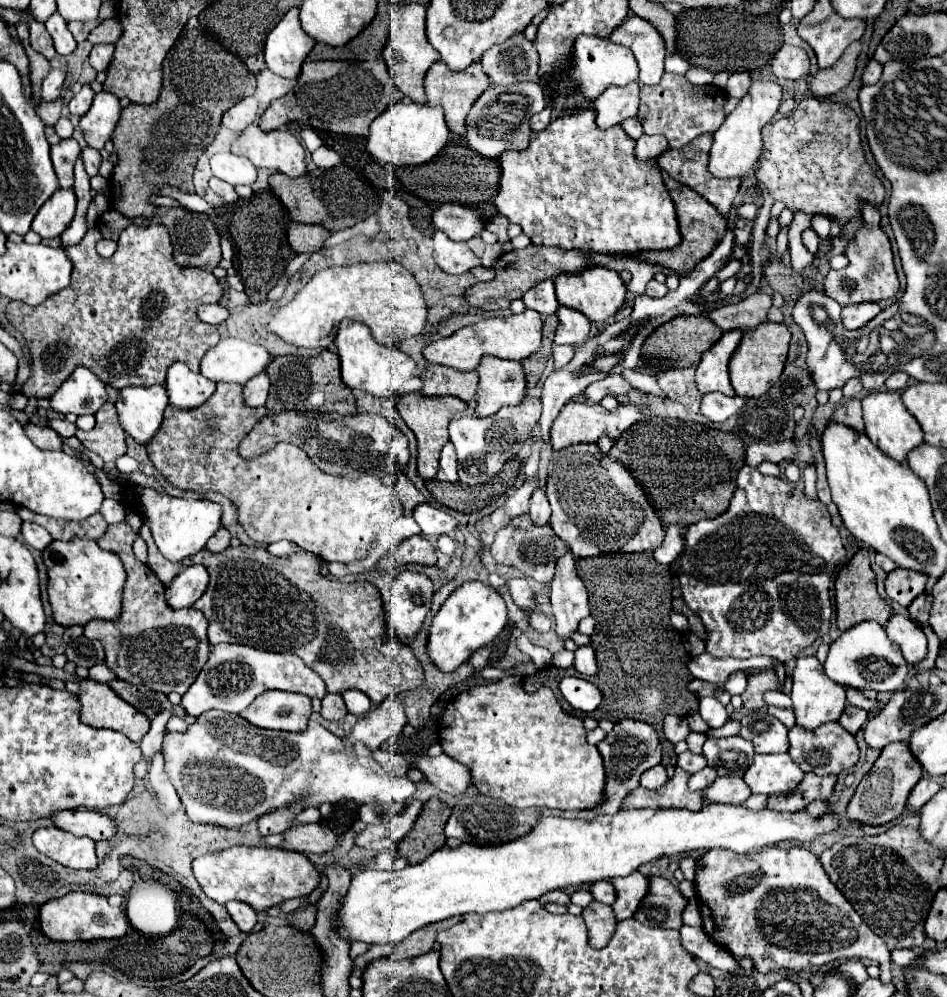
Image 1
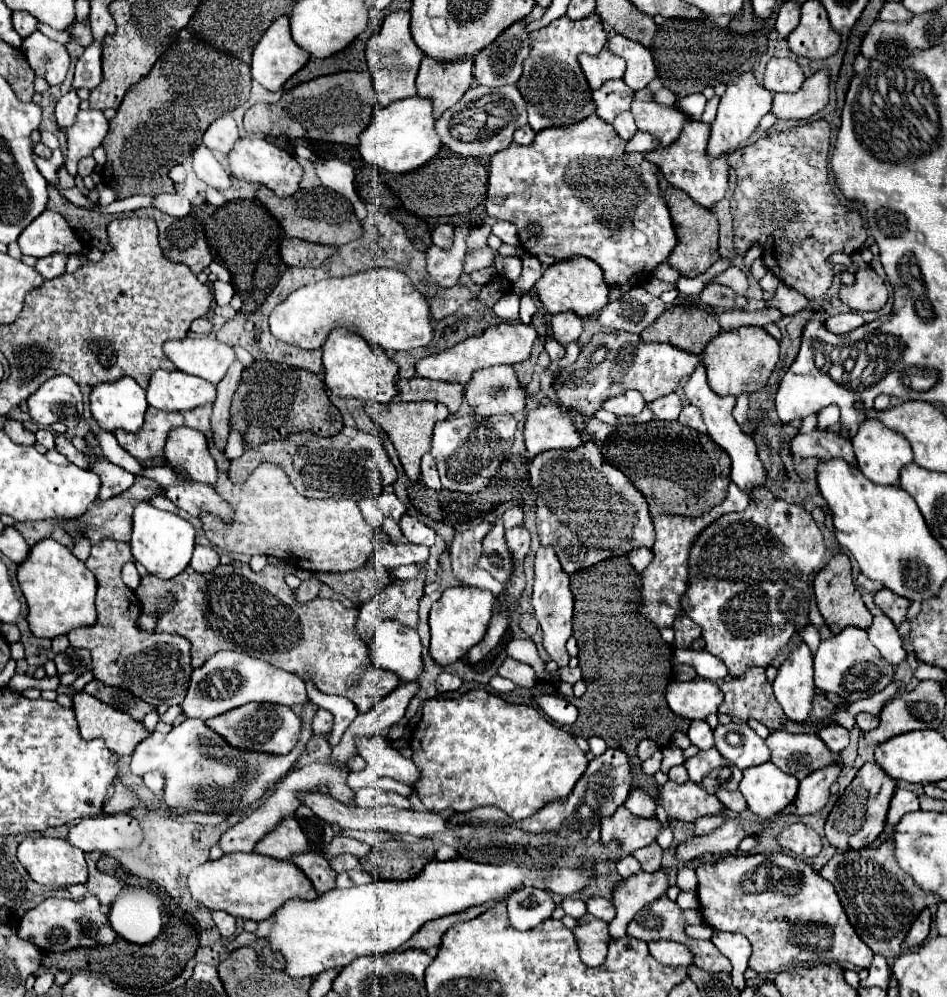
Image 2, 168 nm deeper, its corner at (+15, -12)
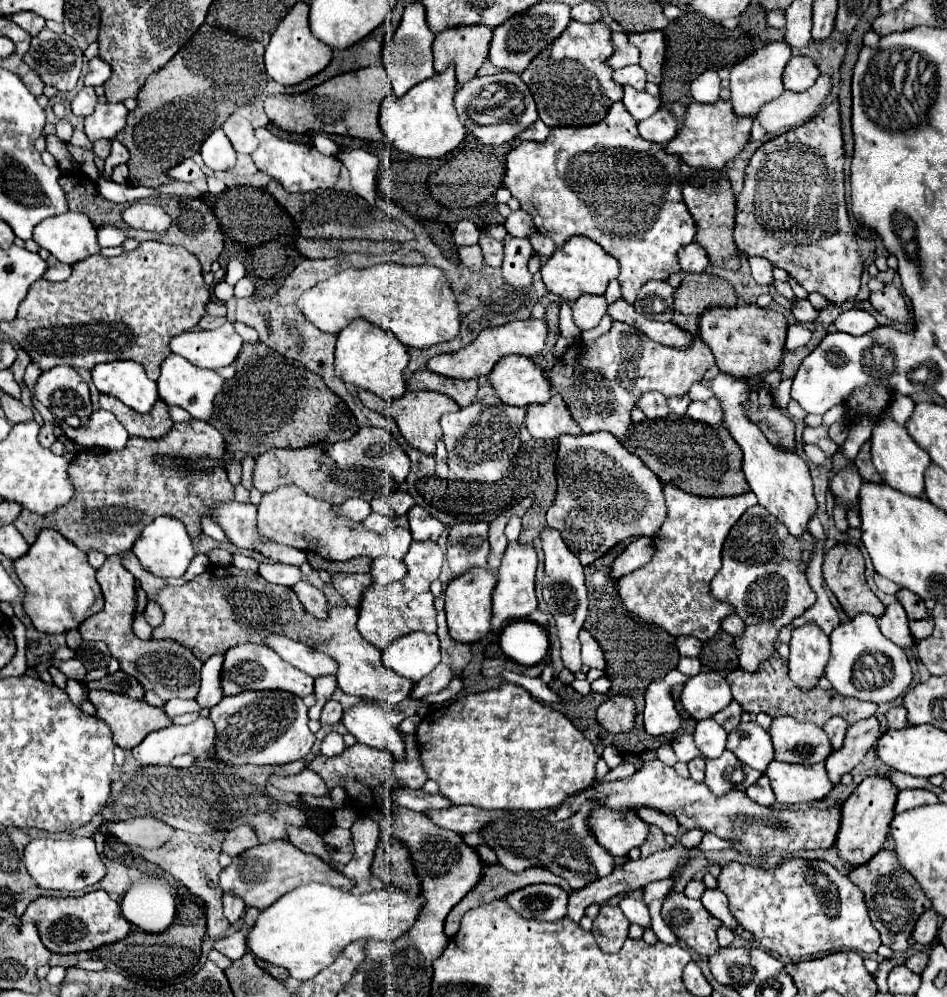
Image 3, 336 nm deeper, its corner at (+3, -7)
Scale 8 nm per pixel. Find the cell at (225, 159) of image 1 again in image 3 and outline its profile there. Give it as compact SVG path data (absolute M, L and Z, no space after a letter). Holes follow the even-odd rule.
M223 130L211 132L211 136L201 146L201 156L205 166L215 172L223 172L235 166L235 150Z

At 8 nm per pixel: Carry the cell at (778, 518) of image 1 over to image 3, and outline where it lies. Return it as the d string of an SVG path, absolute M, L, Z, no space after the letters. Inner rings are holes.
M759 504L749 508L729 530L723 544L723 566L711 582L711 596L729 604L745 622L745 632L735 636L741 670L755 672L775 652L773 644L779 630L817 602L817 594L805 576L813 548L815 538L811 532L803 532L799 538L793 536Z

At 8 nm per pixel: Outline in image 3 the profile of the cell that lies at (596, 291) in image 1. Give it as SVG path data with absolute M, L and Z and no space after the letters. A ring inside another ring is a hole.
M575 236L573 240L565 242L565 246L557 248L555 254L541 266L541 276L549 292L561 296L567 302L575 302L583 294L605 294L609 282L619 278L619 264L597 242L585 236Z

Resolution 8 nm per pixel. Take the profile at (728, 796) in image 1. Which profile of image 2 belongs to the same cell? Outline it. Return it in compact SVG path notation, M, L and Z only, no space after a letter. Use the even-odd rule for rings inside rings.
M721 791L721 793L717 793L717 797L733 813L741 813L741 811L747 809L745 797L739 791Z

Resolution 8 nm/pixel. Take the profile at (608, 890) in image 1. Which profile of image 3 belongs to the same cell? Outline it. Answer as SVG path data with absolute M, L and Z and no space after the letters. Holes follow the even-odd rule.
M623 898L623 900L619 902L619 908L621 908L621 912L625 914L625 918L627 918L629 922L635 922L635 924L639 924L639 926L643 926L643 928L649 926L649 910L647 910L647 906L645 906L641 900Z

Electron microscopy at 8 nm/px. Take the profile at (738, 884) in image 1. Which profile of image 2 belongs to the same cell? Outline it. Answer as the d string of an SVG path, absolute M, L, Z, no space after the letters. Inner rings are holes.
M753 853L753 855L727 855L723 859L719 859L717 863L703 863L697 867L697 879L699 879L699 887L697 887L697 895L699 895L699 903L701 903L701 915L703 915L703 921L707 925L711 925L713 929L719 929L719 931L733 931L733 933L743 933L751 947L753 947L753 955L749 959L749 967L755 971L755 973L779 973L783 967L787 965L815 965L815 963L825 963L825 961L837 961L837 963L847 963L847 965L853 965L853 967L861 967L861 969L867 969L871 965L871 959L873 959L873 951L857 937L853 925L849 923L845 911L843 911L843 905L839 901L839 895L835 891L833 885L829 885L827 879L823 879L809 863L805 863L803 859L799 857L789 857L789 855L783 855L783 853Z

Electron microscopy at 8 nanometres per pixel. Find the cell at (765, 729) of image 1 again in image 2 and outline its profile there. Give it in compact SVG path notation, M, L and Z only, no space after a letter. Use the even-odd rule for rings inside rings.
M733 721L727 725L719 725L715 731L715 747L719 753L735 763L741 771L747 767L755 767L761 763L767 763L771 753L761 737L745 723L745 721Z

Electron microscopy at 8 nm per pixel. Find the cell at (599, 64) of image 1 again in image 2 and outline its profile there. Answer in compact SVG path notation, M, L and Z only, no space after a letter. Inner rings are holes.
M603 49L597 57L581 55L579 61L591 89L597 89L607 79L619 79L625 73L625 59L617 57L609 49Z

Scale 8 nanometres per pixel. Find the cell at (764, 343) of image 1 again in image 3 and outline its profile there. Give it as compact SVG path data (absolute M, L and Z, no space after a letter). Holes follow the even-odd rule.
M751 306L711 308L699 322L699 338L711 348L717 368L733 378L753 378L777 370L785 354L787 320L783 314Z

